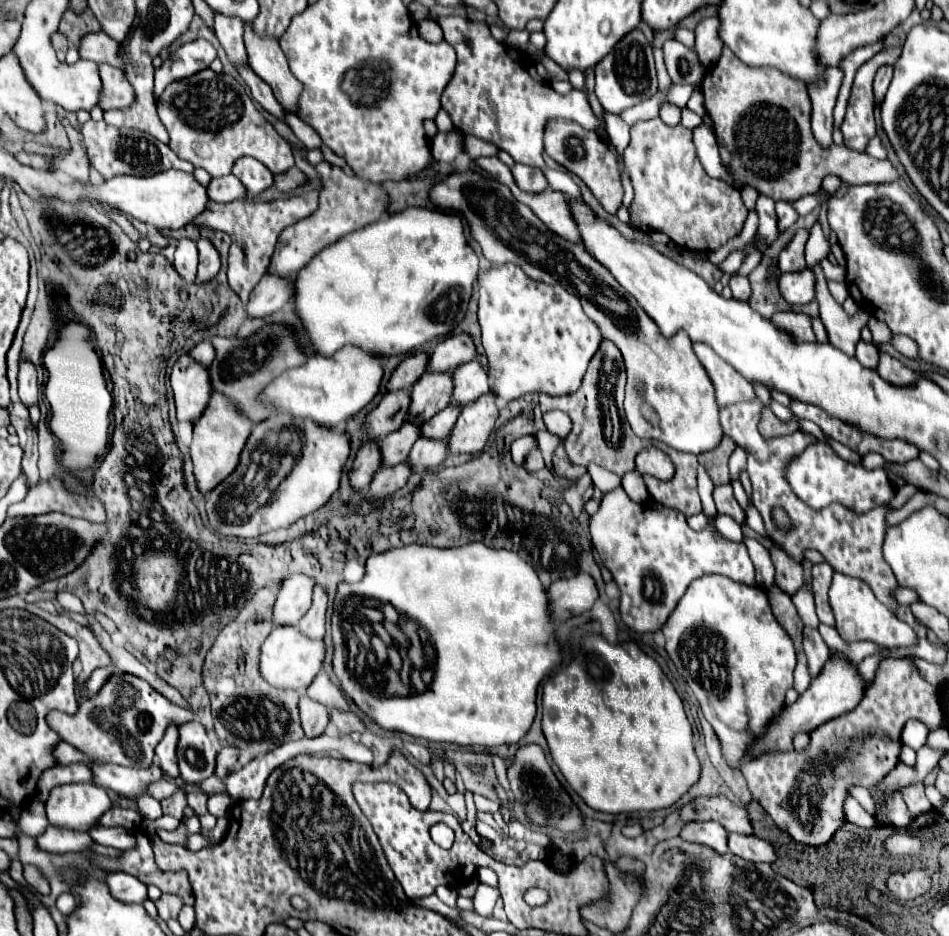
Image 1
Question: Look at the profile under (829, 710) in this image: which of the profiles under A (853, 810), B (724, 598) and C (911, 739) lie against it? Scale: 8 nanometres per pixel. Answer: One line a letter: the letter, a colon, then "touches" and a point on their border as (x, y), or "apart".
A: apart
B: touches (765, 732)
C: apart

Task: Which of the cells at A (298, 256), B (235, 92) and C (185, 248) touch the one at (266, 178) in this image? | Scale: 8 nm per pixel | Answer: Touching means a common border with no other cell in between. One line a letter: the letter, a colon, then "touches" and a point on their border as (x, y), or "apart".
A: apart
B: touches (256, 160)
C: apart

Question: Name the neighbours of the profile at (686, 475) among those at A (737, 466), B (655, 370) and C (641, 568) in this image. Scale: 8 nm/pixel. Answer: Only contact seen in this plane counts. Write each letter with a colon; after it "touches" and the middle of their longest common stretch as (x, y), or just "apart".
A: apart
B: touches (675, 448)
C: touches (676, 510)

